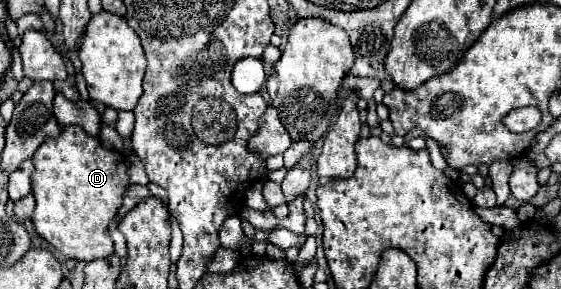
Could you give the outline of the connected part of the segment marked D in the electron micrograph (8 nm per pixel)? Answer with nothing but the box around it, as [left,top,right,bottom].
[33,126,129,262]

